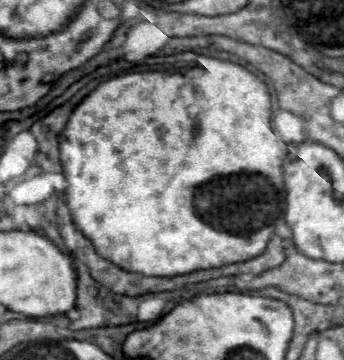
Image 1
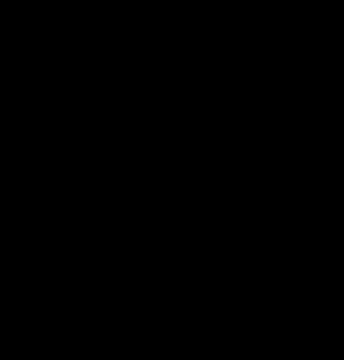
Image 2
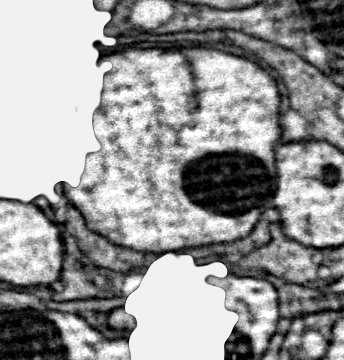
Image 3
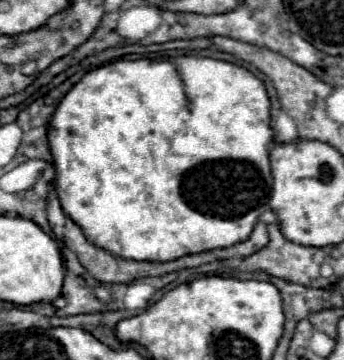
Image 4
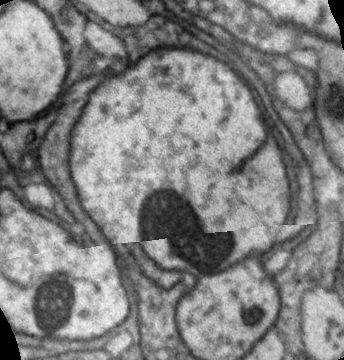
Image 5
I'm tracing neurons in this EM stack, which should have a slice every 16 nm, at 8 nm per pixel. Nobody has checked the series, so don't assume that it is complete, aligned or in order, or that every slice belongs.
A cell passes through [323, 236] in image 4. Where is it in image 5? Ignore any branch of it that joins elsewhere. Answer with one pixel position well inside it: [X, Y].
[219, 320]

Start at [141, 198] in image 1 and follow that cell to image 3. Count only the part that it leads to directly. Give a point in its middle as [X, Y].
[164, 149]

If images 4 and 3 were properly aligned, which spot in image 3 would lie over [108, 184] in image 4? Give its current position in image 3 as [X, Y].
[112, 171]

